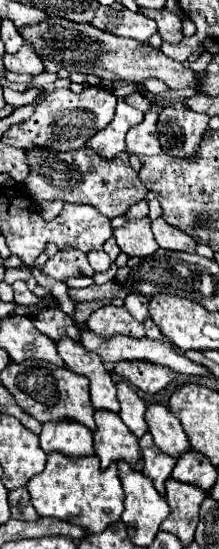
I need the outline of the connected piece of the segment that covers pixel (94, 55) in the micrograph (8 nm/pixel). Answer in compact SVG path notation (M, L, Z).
M48 17L48 21L40 25L18 27L18 33L24 37L24 41L28 41L36 49L48 73L68 69L68 71L80 71L84 75L96 75L108 83L114 81L144 83L148 79L160 79L172 89L188 89L188 87L196 89L202 79L202 75L196 77L194 71L188 69L184 63L172 61L164 53L146 47L144 43L104 33L88 23L74 23L62 17Z

